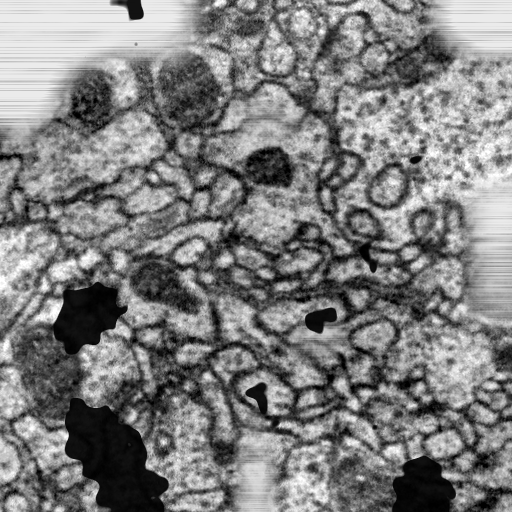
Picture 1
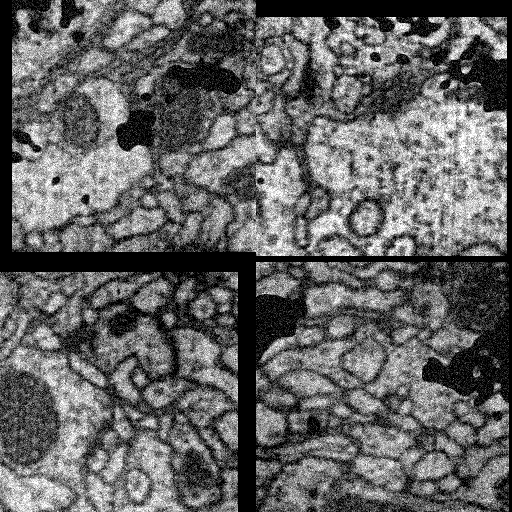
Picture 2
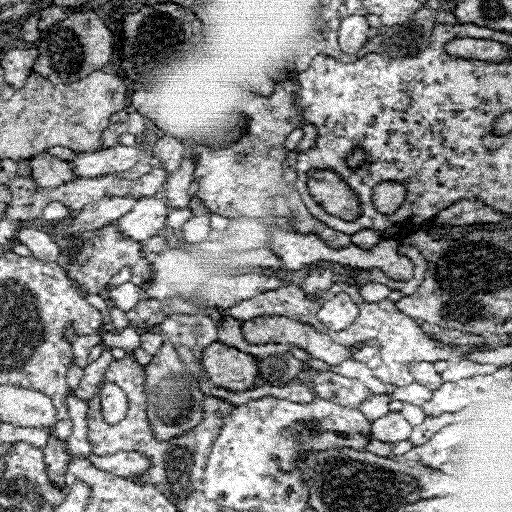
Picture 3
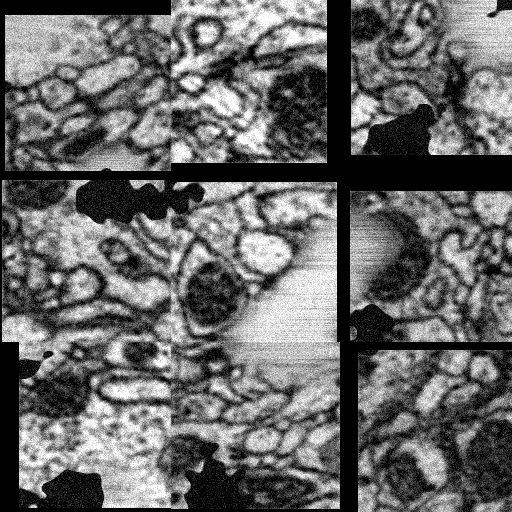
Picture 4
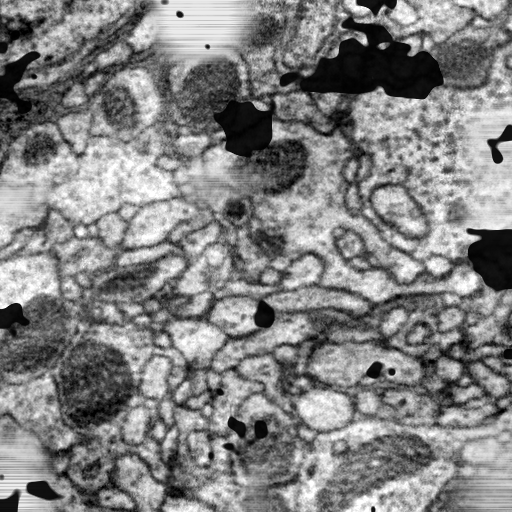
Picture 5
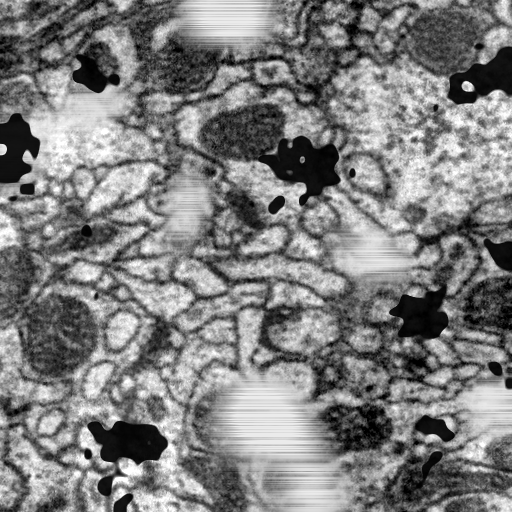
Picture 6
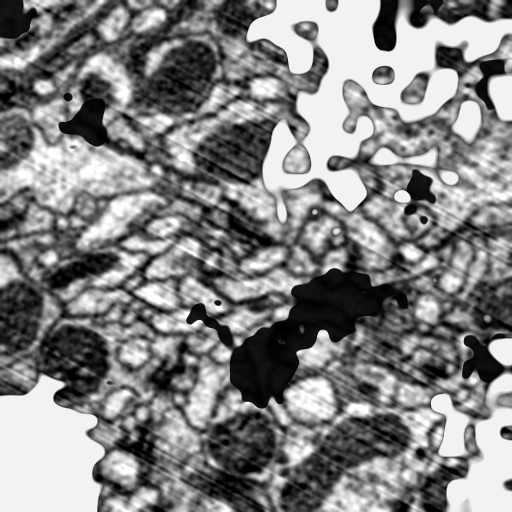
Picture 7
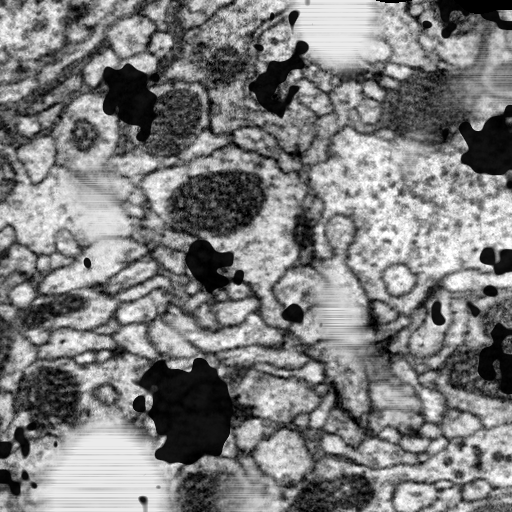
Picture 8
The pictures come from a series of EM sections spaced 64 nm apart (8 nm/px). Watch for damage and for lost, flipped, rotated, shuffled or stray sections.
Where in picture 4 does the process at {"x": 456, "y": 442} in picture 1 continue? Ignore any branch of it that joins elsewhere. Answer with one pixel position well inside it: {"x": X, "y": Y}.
{"x": 265, "y": 441}

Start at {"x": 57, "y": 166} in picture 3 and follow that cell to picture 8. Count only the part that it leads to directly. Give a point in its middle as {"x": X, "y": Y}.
{"x": 66, "y": 245}

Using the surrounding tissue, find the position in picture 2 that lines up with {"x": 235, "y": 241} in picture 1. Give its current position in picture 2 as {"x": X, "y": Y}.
{"x": 201, "y": 279}

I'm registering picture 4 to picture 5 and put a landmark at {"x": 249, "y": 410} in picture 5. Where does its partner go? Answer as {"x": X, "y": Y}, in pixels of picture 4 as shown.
{"x": 194, "y": 263}

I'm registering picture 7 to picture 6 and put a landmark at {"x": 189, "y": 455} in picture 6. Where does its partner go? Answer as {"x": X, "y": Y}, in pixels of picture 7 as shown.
{"x": 210, "y": 475}

